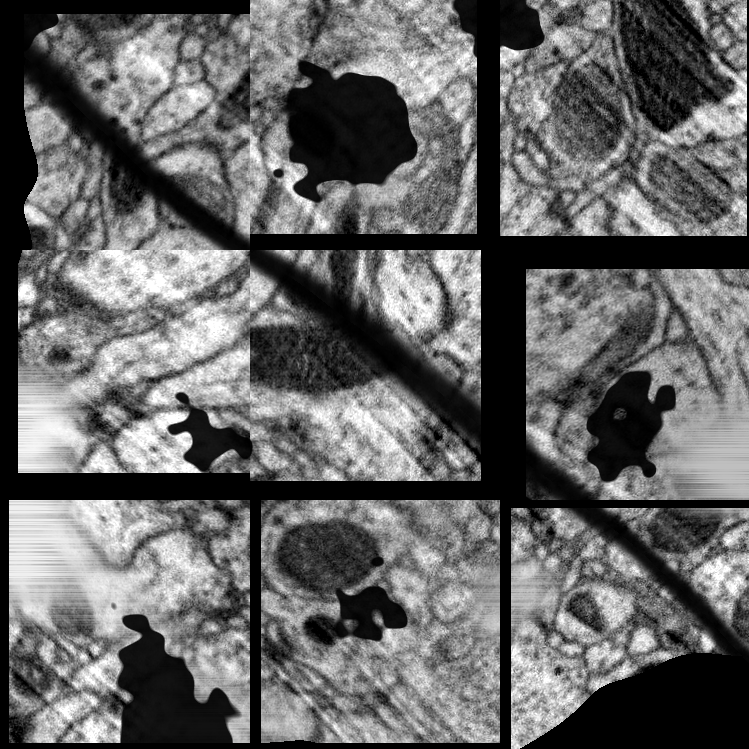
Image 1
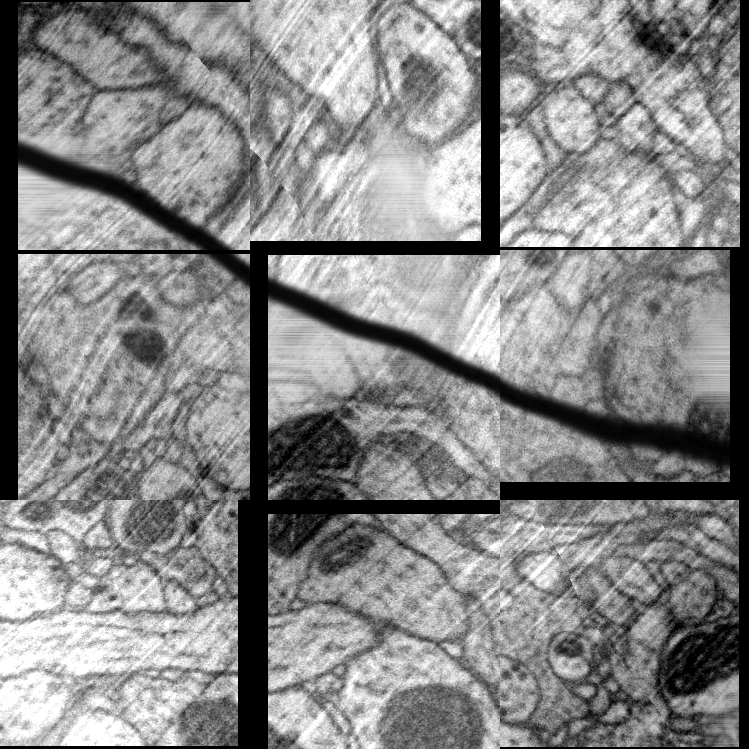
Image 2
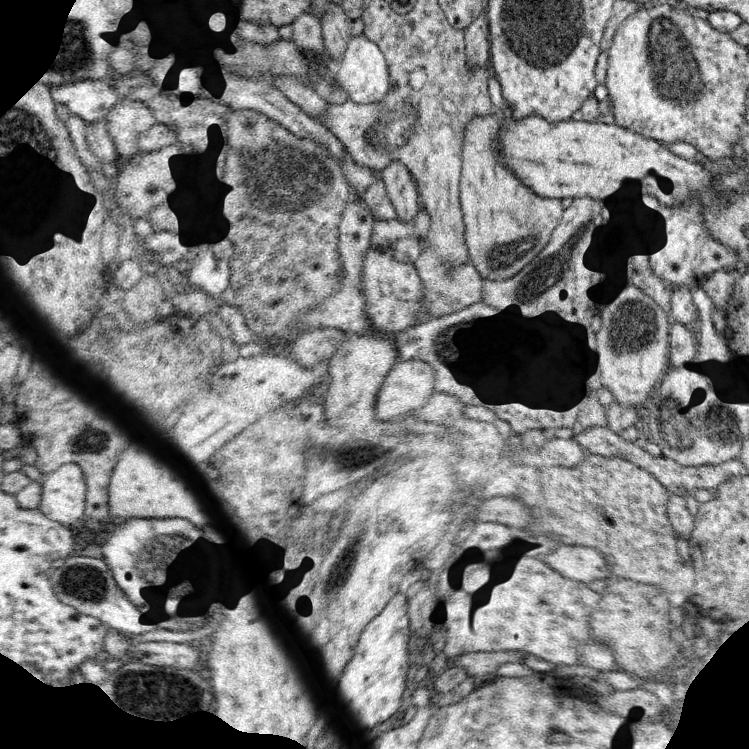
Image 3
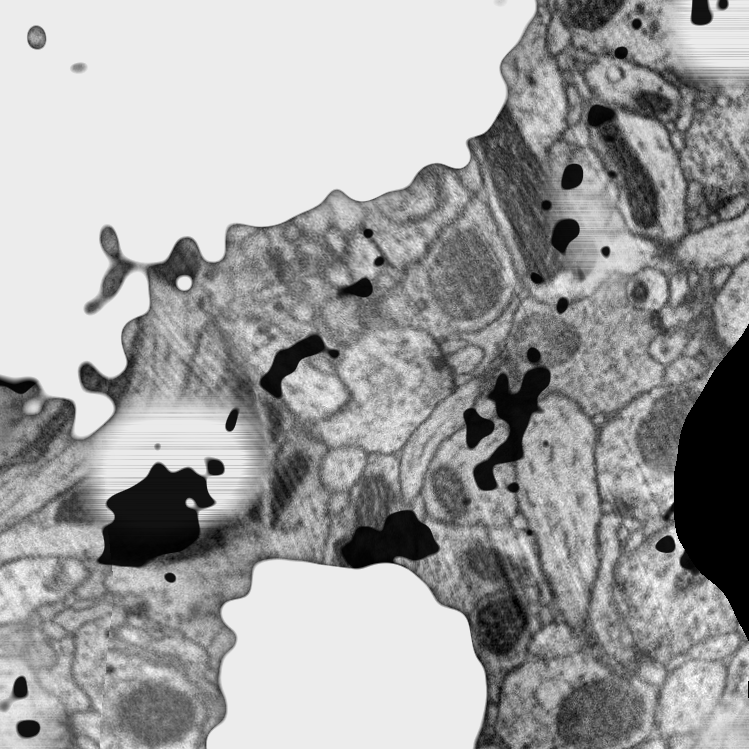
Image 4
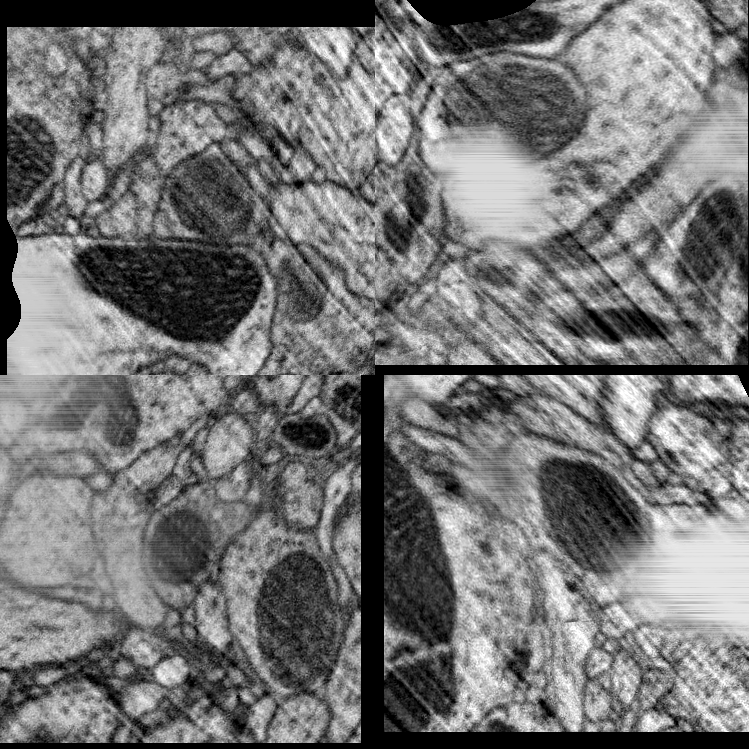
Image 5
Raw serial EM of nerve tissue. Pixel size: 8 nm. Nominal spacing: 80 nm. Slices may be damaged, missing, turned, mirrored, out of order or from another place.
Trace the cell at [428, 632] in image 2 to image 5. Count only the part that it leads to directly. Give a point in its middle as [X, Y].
[45, 543]

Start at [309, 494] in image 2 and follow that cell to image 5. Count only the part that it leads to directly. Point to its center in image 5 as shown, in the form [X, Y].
[120, 512]

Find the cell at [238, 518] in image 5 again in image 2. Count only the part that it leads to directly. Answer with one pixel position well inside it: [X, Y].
[184, 566]

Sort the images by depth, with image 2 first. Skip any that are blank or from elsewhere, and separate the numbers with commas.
2, 3, 4, 1, 5

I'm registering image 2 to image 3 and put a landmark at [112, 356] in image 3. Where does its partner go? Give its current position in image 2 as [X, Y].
[562, 344]

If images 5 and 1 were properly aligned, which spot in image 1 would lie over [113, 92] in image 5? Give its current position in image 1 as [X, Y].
[464, 43]

